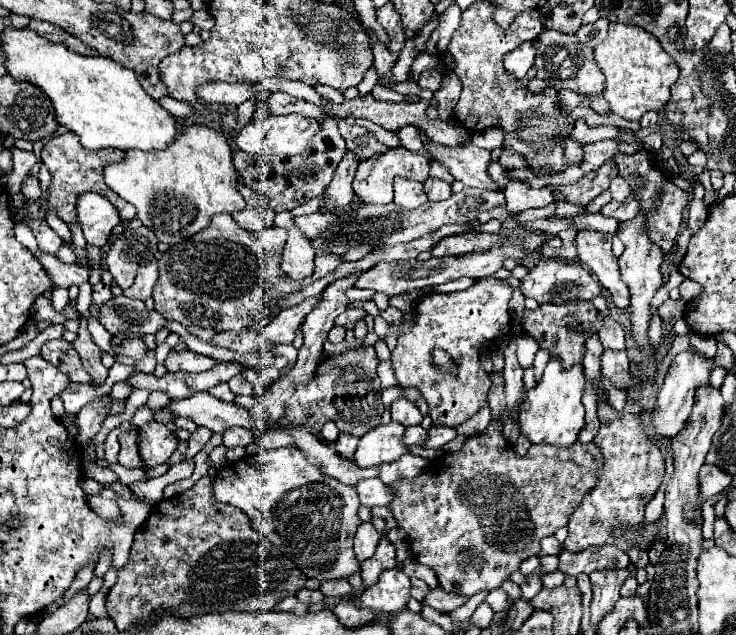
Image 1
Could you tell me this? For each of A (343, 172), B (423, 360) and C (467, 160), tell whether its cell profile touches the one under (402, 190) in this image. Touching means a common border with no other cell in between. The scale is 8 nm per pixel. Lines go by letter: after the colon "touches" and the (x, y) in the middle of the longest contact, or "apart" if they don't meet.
A: apart
B: apart
C: apart

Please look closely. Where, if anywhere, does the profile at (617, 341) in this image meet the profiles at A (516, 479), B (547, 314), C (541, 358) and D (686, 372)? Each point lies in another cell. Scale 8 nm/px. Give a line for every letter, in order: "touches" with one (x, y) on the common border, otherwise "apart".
A: apart
B: touches (601, 321)
C: apart
D: apart

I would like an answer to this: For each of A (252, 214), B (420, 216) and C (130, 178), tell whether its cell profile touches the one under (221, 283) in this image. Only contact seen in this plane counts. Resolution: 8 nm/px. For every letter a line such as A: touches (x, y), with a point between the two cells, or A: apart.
A: touches (239, 224)
B: touches (331, 253)
C: touches (201, 230)

